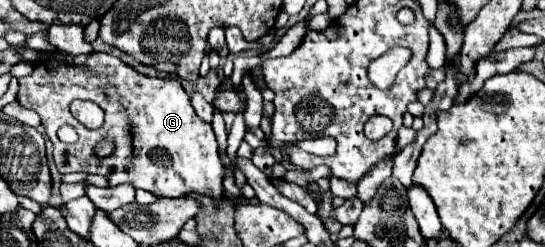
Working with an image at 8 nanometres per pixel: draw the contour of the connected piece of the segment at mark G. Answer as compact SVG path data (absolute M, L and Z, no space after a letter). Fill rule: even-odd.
M53 52L45 54L45 60L35 66L31 76L19 78L17 102L39 114L41 124L53 142L53 158L61 174L101 174L111 186L129 182L157 198L203 194L217 202L225 194L225 170L219 160L213 128L205 126L205 122L197 118L189 94L177 80L141 76L131 66L109 54L71 56ZM73 98L99 104L105 110L103 126L87 130L79 124L69 112ZM63 124L71 124L77 130L79 142L63 144L57 138L57 130ZM105 138L115 142L115 152L113 156L99 160L95 156L95 146Z

